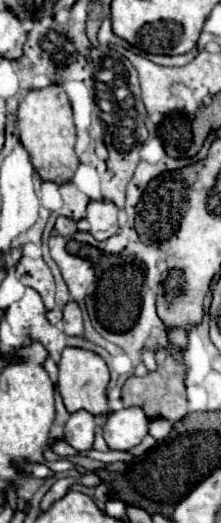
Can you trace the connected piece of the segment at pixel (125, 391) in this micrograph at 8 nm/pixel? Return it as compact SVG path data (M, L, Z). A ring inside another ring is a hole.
M168 350L156 352L156 362L158 362L156 372L150 372L144 378L130 376L126 380L126 384L122 386L122 400L124 400L124 406L140 406L150 420L152 418L166 418L170 422L176 422L188 414L186 392L184 392L184 372L186 370L182 364L178 364L170 356Z

